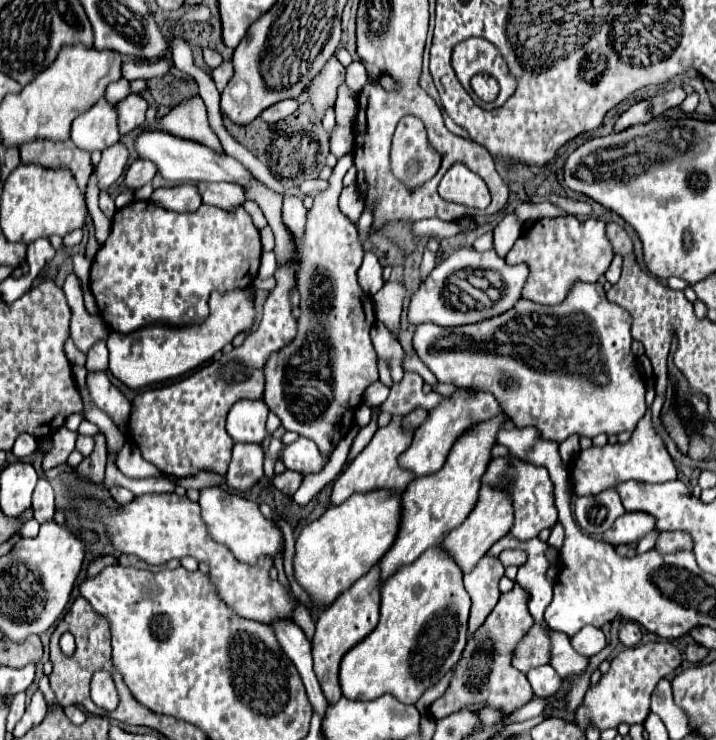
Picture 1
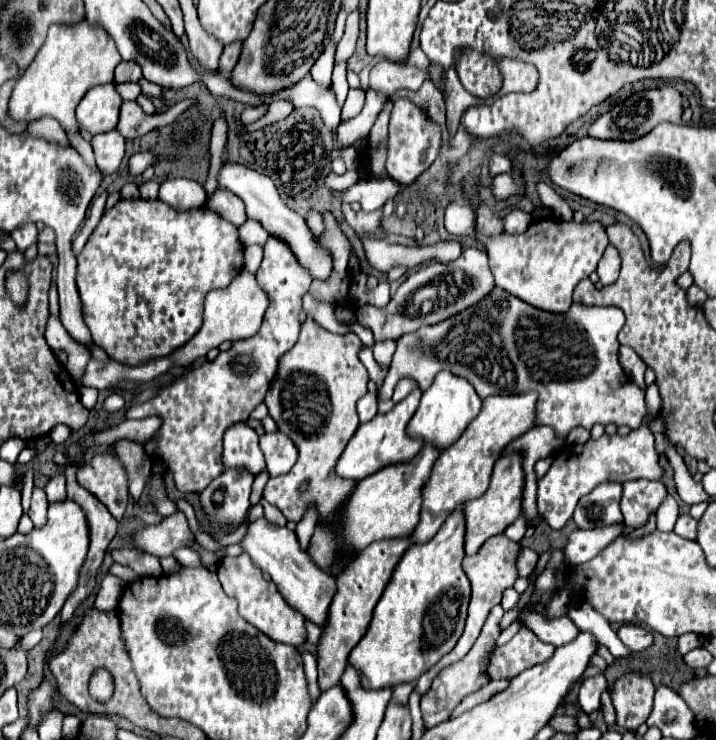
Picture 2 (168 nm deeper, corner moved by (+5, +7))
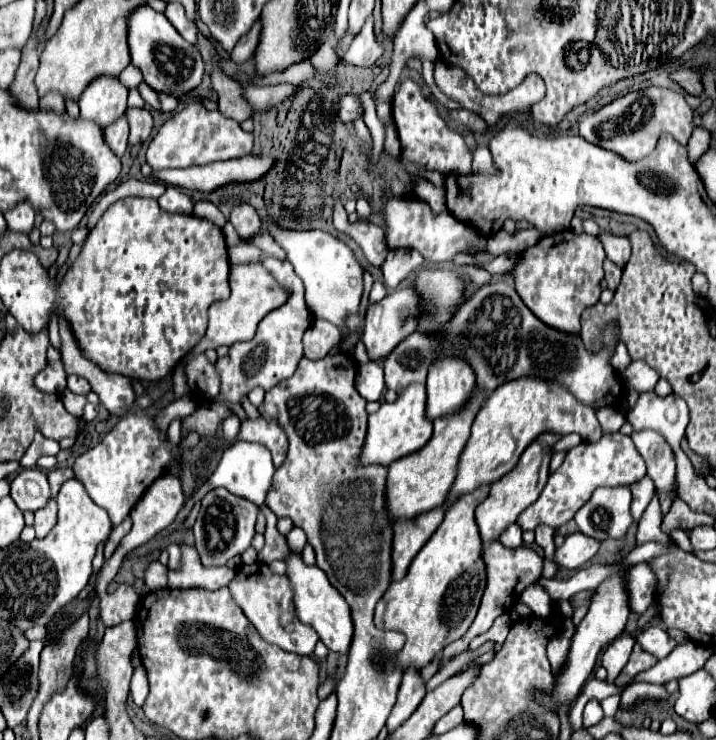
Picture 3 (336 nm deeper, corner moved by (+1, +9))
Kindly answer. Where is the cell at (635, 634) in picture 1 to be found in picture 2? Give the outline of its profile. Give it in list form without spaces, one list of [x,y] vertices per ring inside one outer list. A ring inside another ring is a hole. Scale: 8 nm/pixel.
[[[633,623],[621,625],[617,635],[623,641],[623,645],[629,647],[631,651],[643,651],[653,643],[653,635],[645,627],[639,627],[639,625],[633,625]]]

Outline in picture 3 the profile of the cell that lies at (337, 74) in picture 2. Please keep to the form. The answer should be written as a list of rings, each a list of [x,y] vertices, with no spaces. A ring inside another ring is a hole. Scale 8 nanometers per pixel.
[[[371,15],[371,17],[367,17],[363,29],[355,35],[349,51],[345,53],[345,61],[347,63],[353,63],[353,61],[377,61],[381,55],[383,55],[383,47],[375,39],[373,15]]]

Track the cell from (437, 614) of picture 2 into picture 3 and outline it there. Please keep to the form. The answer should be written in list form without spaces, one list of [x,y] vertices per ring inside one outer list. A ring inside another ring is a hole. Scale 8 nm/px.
[[[483,485],[457,497],[449,505],[445,519],[433,537],[411,561],[407,575],[401,581],[391,583],[387,593],[377,603],[375,625],[379,625],[379,629],[399,631],[407,637],[403,651],[397,655],[397,665],[401,669],[421,669],[431,663],[441,649],[465,635],[477,615],[487,583],[487,571],[483,563],[483,541],[475,523],[475,507],[487,495],[489,485]]]

